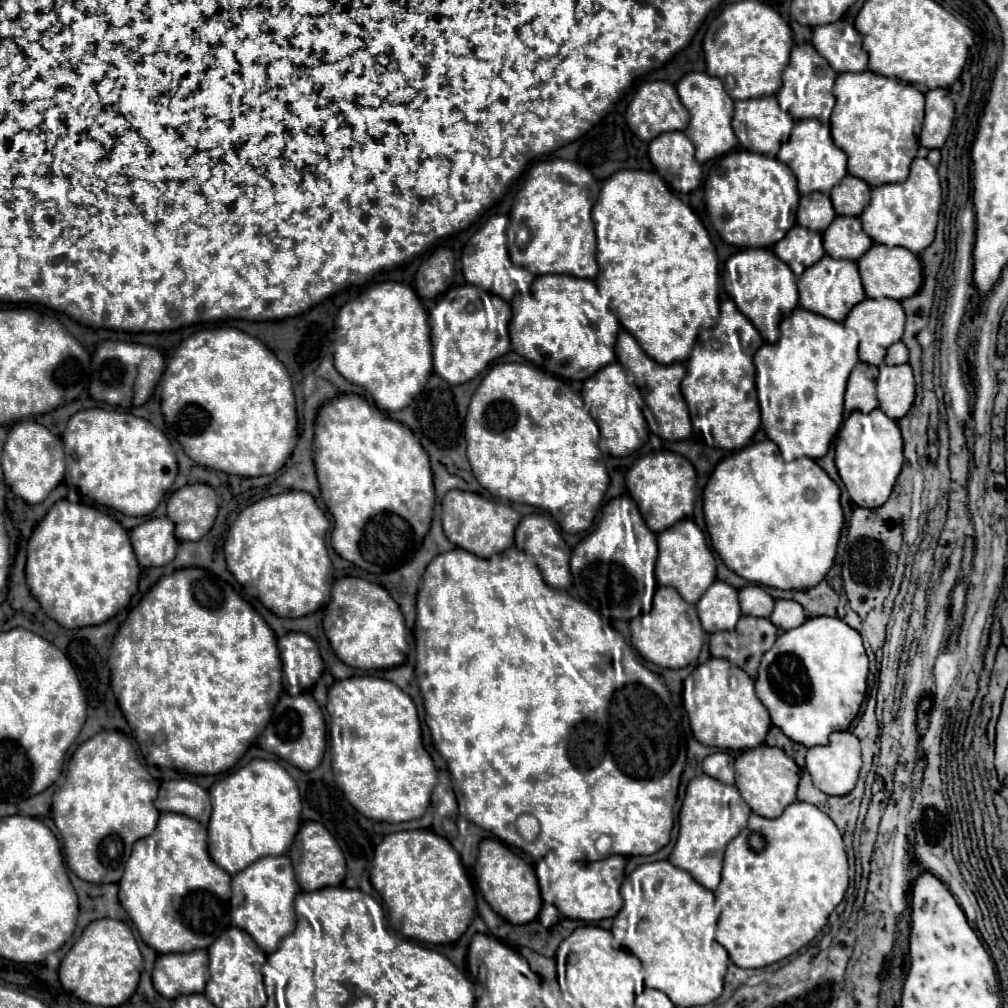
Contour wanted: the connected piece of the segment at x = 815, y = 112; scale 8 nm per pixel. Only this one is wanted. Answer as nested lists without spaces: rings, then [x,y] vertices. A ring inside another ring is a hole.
[[[810,43],[794,45],[790,63],[782,73],[782,87],[776,93],[776,99],[780,99],[780,107],[784,107],[784,111],[788,111],[794,119],[818,119],[826,125],[836,101],[832,95],[834,79],[836,71],[822,55],[818,55],[818,51]]]

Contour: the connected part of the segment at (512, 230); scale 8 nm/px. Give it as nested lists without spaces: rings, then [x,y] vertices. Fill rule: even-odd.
[[[564,159],[536,161],[528,171],[524,187],[514,197],[514,205],[510,211],[508,251],[512,263],[526,267],[534,275],[564,273],[580,279],[594,279],[600,269],[596,263],[596,233],[590,211],[596,203],[598,193],[600,193],[600,181],[586,167]]]

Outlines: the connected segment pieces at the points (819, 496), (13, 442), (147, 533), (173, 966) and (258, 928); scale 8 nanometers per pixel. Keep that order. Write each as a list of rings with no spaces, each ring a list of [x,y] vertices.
[[[774,441],[752,443],[752,445],[748,445],[748,447],[740,449],[740,451],[730,453],[728,457],[724,457],[716,465],[712,477],[708,479],[708,483],[704,487],[703,511],[712,547],[716,549],[716,553],[720,555],[720,559],[724,561],[724,565],[730,571],[734,571],[736,575],[744,577],[746,581],[752,581],[752,583],[758,583],[758,585],[764,585],[764,587],[774,587],[774,589],[798,589],[798,591],[802,591],[802,589],[810,589],[810,587],[818,585],[826,577],[826,573],[830,571],[830,567],[834,565],[836,547],[838,547],[840,531],[842,531],[842,525],[844,525],[844,513],[842,513],[842,507],[840,507],[840,487],[828,477],[828,473],[816,461],[812,461],[808,457],[802,457],[802,459],[786,463],[780,457],[780,449],[778,449],[778,445]]]
[[[22,421],[14,425],[4,445],[2,471],[6,485],[12,489],[14,495],[22,497],[30,505],[42,503],[48,497],[48,493],[54,487],[58,487],[64,479],[66,463],[64,463],[64,449],[60,439],[54,437],[44,425],[34,421]]]
[[[168,517],[148,519],[130,531],[136,559],[142,567],[162,567],[176,555],[178,539]]]
[[[204,949],[190,953],[158,955],[152,971],[154,989],[166,997],[204,993],[208,981],[208,953]]]
[[[286,855],[278,857],[262,857],[238,875],[232,877],[232,925],[248,931],[256,945],[266,953],[274,953],[280,941],[294,931],[296,927],[296,911],[294,897],[298,893],[298,883],[292,871],[292,863]]]

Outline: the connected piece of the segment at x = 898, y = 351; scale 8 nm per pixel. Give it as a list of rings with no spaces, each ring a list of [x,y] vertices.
[[[902,341],[894,343],[894,345],[888,349],[884,363],[886,363],[886,365],[900,365],[900,363],[908,363],[908,347],[906,347]]]

